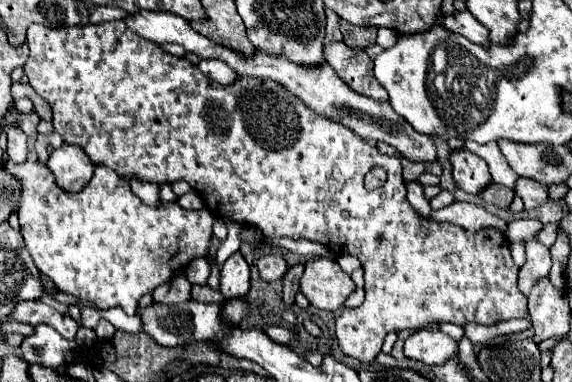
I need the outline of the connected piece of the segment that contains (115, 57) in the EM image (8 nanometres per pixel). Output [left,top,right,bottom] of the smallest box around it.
[24,21,528,363]

